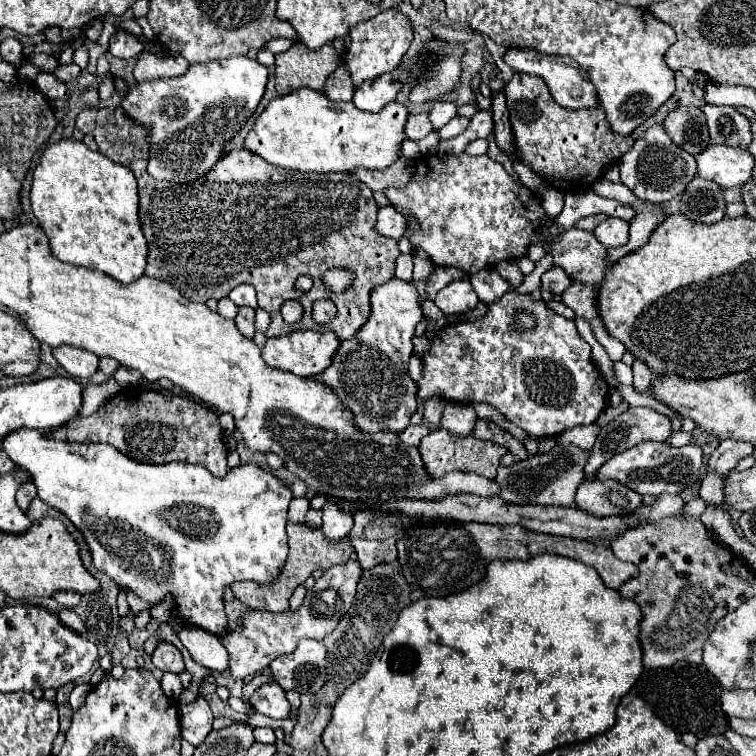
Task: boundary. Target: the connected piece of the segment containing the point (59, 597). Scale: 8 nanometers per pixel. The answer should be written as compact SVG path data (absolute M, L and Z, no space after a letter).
M58 591L56 595L54 595L54 599L60 603L60 605L64 605L64 607L76 607L78 603L80 603L80 595L78 593L66 593L66 591Z

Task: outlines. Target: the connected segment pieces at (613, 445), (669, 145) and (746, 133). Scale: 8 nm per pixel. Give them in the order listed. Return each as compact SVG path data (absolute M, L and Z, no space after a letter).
M630 407L618 419L610 421L604 429L600 429L584 471L594 475L594 471L600 469L600 465L604 465L604 461L608 461L612 455L616 455L616 451L624 451L626 447L634 447L636 443L642 443L642 441L666 441L670 435L672 435L672 429L670 429L670 419L666 415L662 415L654 409L648 409L648 407Z
M662 125L650 127L628 153L624 153L618 161L620 165L620 181L642 201L650 203L664 203L676 197L686 189L686 185L696 175L696 161L690 153L680 149L670 141Z
M704 105L702 111L706 115L706 125L714 143L748 149L752 141L750 121L738 109Z

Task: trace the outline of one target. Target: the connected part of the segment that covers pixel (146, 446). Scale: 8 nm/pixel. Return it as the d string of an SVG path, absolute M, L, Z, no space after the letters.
M140 387L122 389L94 415L72 419L66 425L72 443L106 443L140 463L186 461L208 467L216 475L226 475L226 447L220 421L214 409L180 395L164 395Z

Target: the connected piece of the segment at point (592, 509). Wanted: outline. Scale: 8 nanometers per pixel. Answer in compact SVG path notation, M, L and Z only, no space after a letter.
M592 479L578 487L574 503L576 509L594 517L612 517L638 509L642 497L622 483L598 483L598 479Z

